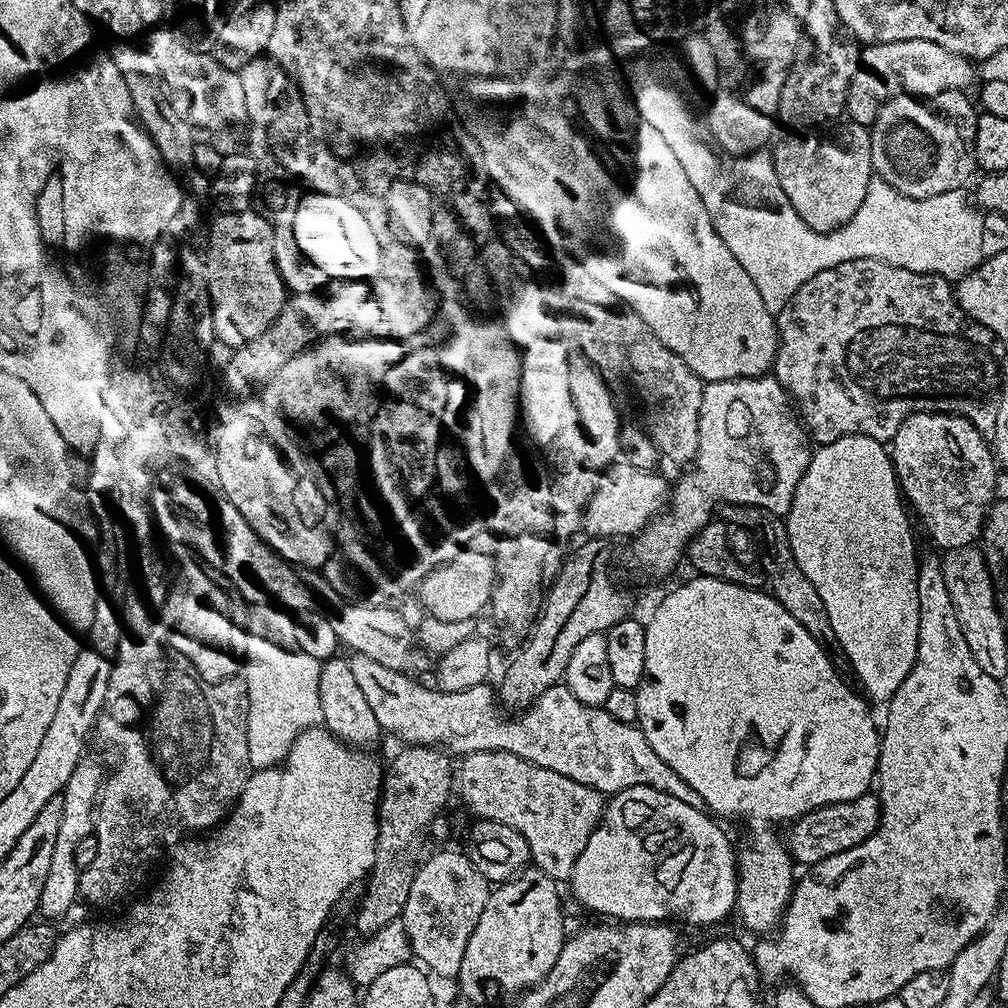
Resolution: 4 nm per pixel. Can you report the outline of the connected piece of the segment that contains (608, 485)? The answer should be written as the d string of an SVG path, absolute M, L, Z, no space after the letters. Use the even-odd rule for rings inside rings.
M616 462L601 475L598 486L584 511L583 531L589 537L635 537L651 520L656 519L670 496L669 481L659 476L659 471L639 468L627 462Z

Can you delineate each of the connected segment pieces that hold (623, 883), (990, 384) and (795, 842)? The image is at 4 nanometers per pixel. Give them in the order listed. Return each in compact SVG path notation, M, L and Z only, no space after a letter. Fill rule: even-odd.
M647 786L624 788L607 801L599 824L590 834L590 842L586 842L586 850L582 850L582 854L572 871L570 881L572 892L590 911L601 912L604 915L601 917L611 918L616 922L677 922L676 920L685 920L688 924L710 924L716 922L722 919L727 912L731 913L735 909L738 856L735 851L732 853L732 844L728 841L727 834L715 822L717 823L707 811L694 806L686 806L686 802L682 802L665 792L659 792Z
M884 261L842 262L841 265L834 266L832 269L814 274L814 278L807 280L792 295L790 302L786 302L783 310L775 313L774 319L778 333L774 375L784 387L784 391L788 393L809 437L817 445L829 444L843 436L865 436L871 440L890 442L898 426L902 426L904 419L911 416L913 412L949 412L951 416L964 416L984 437L991 437L996 421L996 402L1000 394L1001 361L996 360L995 354L992 353L994 337L991 330L979 324L977 320L966 319L964 312L960 309L960 304L956 301L953 285L949 281L900 269Z
M865 794L850 802L827 804L808 812L805 816L791 821L787 825L788 855L797 865L811 866L838 854L842 850L850 850L850 846L858 846L870 836L880 824L880 798L876 794Z

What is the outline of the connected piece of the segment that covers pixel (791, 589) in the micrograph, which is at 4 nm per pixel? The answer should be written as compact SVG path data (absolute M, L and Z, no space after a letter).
M729 504L723 512L725 516L723 519L729 525L737 524L740 528L756 528L761 542L764 543L764 572L768 575L769 586L767 587L770 589L770 595L790 614L794 614L794 618L812 635L814 642L822 646L822 650L833 664L843 665L845 663L844 651L840 649L840 644L836 641L836 635L830 626L830 618L826 618L826 606L822 606L822 598L818 598L818 590L814 590L814 582L810 582L810 578L802 574L790 550L785 521L781 517L764 511L763 508L749 508L747 504Z

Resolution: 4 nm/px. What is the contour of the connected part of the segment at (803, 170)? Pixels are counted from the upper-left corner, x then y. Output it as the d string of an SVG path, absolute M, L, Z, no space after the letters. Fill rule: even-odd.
M855 126L849 129L845 136L828 136L825 140L820 134L805 135L805 140L800 137L803 135L792 134L789 140L777 143L772 152L778 182L790 198L790 206L815 232L835 232L851 222L874 178L871 131Z

